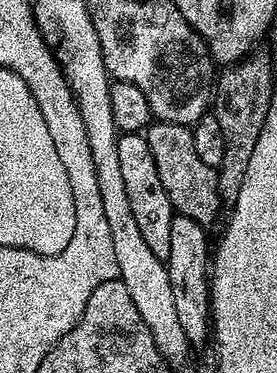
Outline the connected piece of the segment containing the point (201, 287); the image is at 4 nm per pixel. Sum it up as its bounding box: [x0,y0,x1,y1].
[166,214,212,348]

